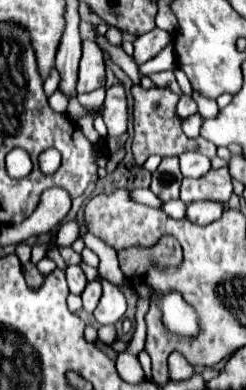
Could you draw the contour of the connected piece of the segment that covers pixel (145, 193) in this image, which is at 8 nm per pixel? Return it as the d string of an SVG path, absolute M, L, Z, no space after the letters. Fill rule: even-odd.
M133 190L131 192L131 198L133 200L137 200L137 202L141 202L141 204L147 204L147 206L153 206L153 208L161 208L163 206L163 202L159 202L157 200L157 196L151 192L151 190Z

